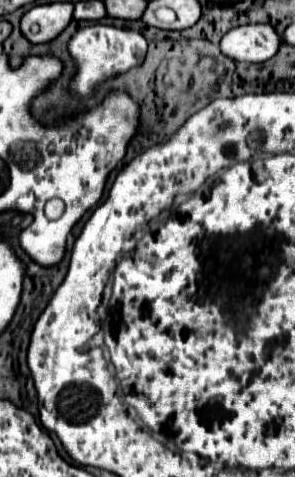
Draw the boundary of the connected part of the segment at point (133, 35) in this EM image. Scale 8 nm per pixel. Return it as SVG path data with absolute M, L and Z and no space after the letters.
M100 23L80 28L68 44L70 54L78 64L78 74L72 82L72 90L78 96L90 96L100 80L122 74L122 72L138 66L146 56L146 46L148 46L146 38L136 30L122 30L122 28Z

